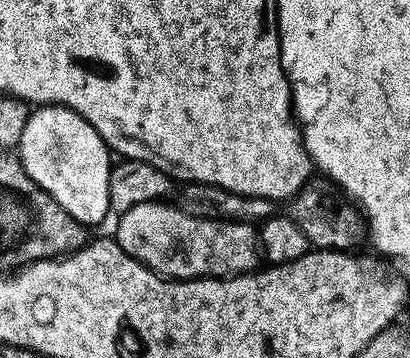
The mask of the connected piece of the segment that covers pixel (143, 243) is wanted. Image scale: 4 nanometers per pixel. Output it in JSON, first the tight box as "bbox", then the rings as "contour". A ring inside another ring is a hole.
{"bbox":[115,201,259,279],"contour":[[[158,201],[127,209],[127,213],[123,213],[116,220],[115,238],[118,246],[131,258],[138,259],[144,267],[166,279],[208,279],[243,275],[252,272],[258,266],[259,231],[252,222],[193,215],[192,212],[185,210],[184,206],[176,206],[172,207],[169,201]]]}

